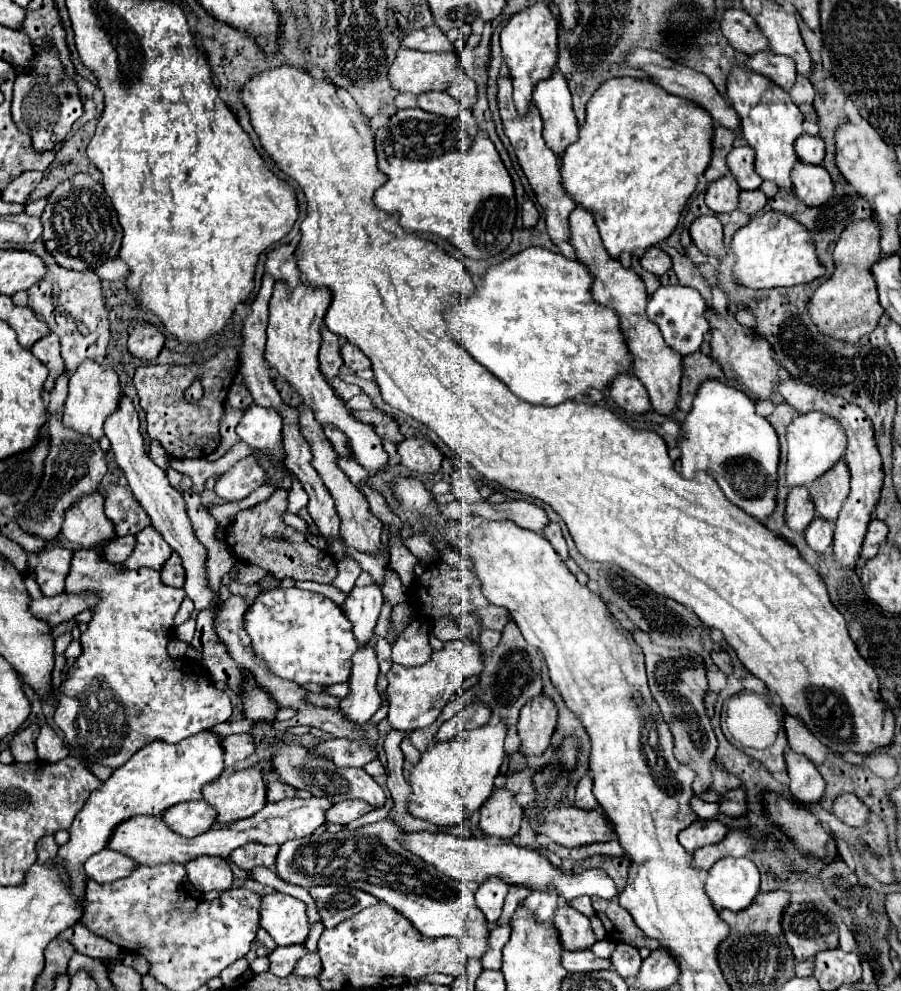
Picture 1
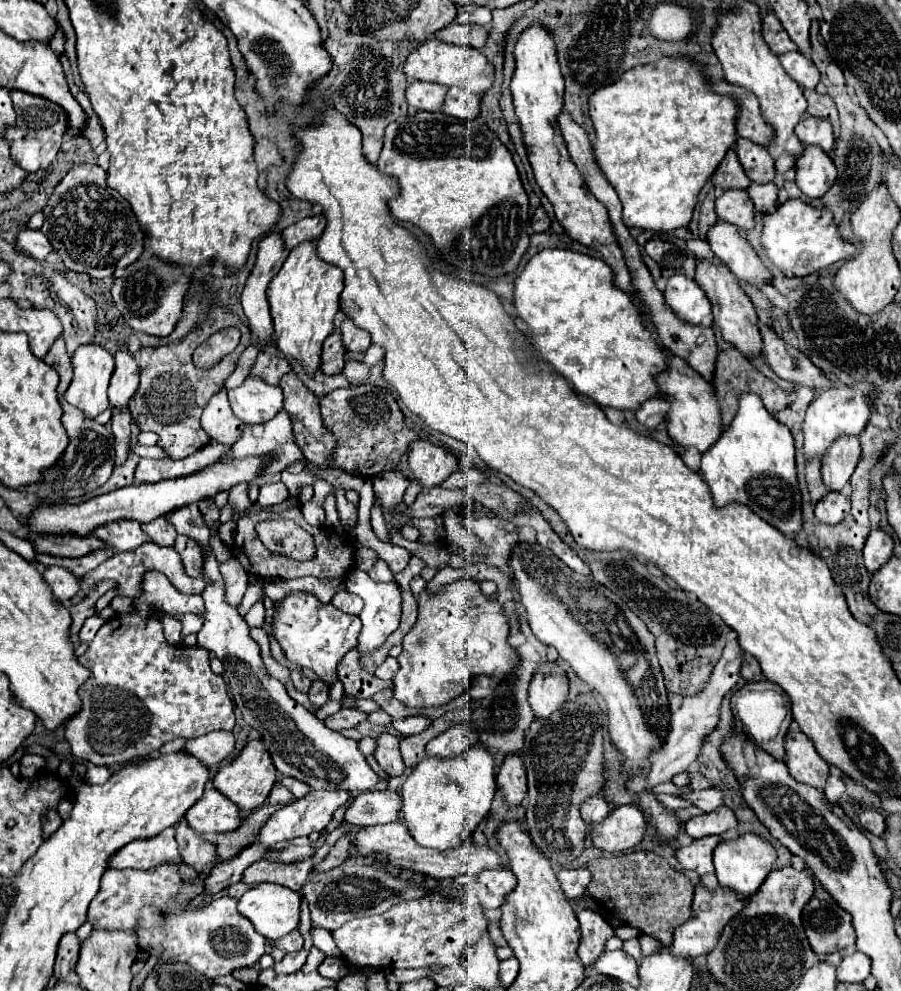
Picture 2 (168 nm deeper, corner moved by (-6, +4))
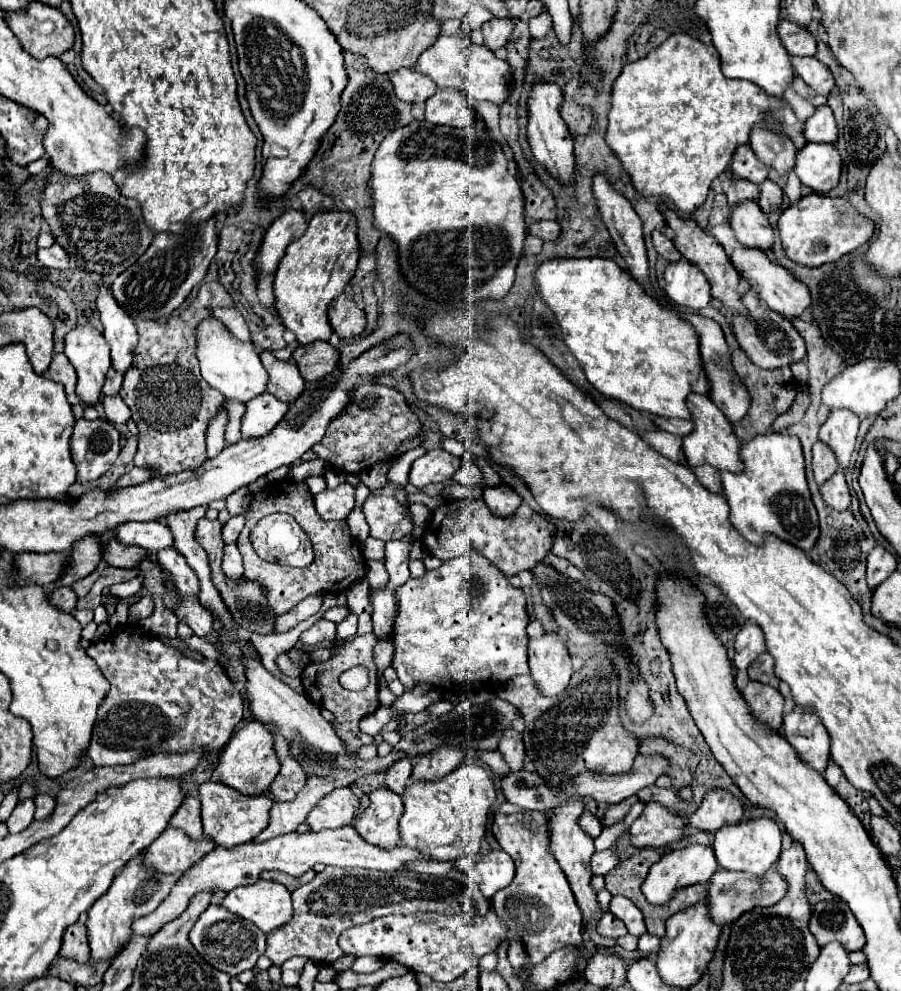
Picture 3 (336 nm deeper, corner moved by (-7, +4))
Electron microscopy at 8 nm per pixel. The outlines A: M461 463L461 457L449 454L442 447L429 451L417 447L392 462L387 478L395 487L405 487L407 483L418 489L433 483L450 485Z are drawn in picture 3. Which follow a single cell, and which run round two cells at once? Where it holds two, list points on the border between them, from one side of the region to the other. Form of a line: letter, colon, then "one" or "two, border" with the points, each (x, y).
A: two, border (427, 452), (412, 462), (407, 476), (408, 482)

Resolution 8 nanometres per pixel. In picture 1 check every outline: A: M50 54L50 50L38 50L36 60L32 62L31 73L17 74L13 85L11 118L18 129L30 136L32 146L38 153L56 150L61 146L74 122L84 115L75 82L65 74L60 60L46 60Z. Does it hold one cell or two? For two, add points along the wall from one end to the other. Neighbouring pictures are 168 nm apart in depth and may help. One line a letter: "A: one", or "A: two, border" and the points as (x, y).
A: one

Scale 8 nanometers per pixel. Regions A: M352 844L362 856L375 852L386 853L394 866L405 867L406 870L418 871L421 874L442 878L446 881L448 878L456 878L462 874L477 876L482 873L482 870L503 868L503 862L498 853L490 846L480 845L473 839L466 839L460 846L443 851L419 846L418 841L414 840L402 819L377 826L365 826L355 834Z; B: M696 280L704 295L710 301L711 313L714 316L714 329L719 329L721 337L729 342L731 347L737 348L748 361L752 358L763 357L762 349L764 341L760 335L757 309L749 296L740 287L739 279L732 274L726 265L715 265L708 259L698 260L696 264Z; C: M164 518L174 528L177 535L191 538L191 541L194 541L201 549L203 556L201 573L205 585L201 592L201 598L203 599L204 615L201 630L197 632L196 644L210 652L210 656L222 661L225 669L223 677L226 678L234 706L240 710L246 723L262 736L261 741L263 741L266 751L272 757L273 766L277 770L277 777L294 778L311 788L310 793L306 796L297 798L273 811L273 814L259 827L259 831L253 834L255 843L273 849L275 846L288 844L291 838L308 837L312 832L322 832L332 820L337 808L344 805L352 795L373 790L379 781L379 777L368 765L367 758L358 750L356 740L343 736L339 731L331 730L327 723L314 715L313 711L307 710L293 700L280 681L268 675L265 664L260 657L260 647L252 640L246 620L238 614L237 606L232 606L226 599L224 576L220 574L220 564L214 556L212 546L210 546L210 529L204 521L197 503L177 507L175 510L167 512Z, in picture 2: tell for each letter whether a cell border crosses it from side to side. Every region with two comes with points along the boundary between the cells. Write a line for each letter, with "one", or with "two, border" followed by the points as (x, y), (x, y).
A: one
B: one
C: two, border (311, 790), (343, 789), (353, 794)

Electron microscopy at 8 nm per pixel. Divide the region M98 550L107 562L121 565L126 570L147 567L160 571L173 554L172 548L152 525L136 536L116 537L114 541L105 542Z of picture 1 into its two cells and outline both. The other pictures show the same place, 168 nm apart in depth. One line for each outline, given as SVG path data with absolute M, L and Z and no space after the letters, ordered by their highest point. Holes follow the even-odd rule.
M148 525L135 537L134 551L128 556L127 561L121 564L121 567L126 570L137 570L143 567L162 570L164 563L173 554L173 550L161 534L152 525Z
M129 535L116 537L114 541L99 545L98 550L102 552L103 559L111 564L121 565L127 561L128 556L134 551L136 537Z

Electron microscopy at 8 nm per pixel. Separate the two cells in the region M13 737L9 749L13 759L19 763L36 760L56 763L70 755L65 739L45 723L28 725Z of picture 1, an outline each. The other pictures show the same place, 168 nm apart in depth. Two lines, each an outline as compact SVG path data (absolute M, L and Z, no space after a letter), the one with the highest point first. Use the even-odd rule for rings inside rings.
M31 724L24 729L19 729L9 743L13 759L19 763L39 760L36 739L40 735L41 725Z
M42 723L40 735L35 743L39 760L56 763L70 755L65 739L58 736L57 732L45 723Z

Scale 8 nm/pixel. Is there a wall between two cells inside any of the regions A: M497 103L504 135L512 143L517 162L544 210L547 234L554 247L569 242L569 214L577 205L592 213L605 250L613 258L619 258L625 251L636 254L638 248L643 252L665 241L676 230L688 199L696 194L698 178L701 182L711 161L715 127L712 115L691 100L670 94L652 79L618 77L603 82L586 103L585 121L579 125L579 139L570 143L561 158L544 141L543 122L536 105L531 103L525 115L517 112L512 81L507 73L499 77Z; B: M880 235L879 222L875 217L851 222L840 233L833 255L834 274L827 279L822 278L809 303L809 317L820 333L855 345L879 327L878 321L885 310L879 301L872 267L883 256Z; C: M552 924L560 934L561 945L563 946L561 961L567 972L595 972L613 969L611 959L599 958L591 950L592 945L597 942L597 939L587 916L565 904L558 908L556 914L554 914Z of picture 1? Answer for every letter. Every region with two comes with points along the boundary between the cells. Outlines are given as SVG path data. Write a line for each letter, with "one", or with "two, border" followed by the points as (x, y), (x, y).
A: two, border (560, 158), (558, 161), (560, 183), (576, 205)
B: one
C: two, border (563, 949), (577, 950), (590, 949)

